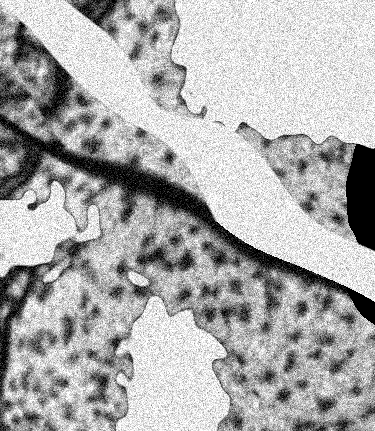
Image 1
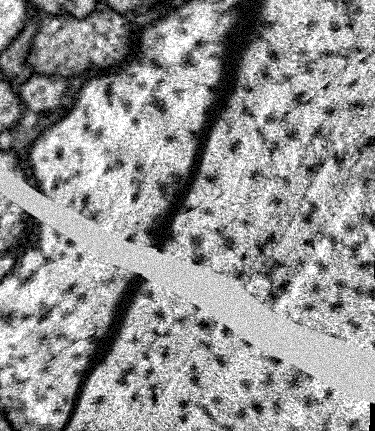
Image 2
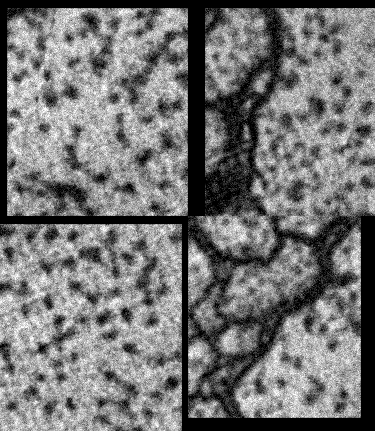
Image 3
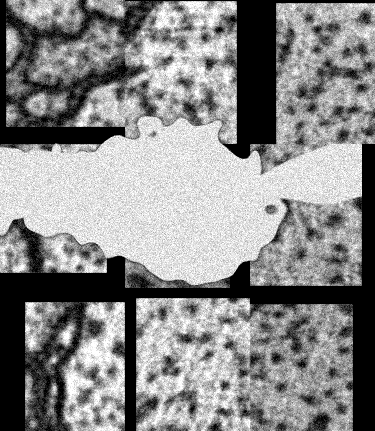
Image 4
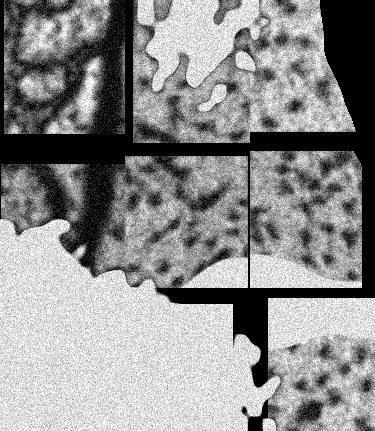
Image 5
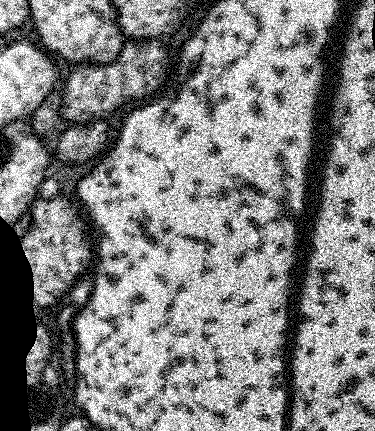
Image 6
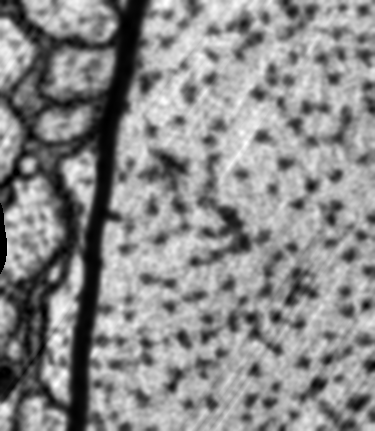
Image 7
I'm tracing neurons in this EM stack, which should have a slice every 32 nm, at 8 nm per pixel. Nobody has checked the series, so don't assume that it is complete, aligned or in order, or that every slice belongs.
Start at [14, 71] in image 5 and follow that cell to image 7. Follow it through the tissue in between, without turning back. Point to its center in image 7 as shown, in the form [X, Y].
[26, 100]

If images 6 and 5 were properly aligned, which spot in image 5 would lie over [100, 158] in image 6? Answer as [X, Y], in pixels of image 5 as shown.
[63, 103]

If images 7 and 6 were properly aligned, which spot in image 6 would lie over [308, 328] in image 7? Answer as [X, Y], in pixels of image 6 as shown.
[340, 326]

